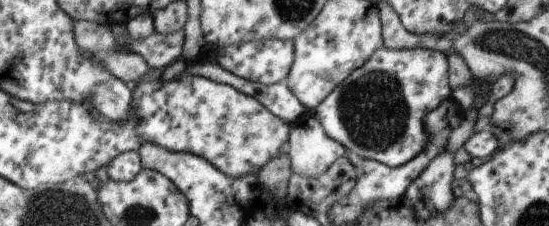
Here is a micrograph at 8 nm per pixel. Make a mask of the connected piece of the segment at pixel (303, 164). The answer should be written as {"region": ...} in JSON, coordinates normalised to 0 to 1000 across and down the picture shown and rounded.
{"region":[[[557,491],[526,558],[523,673],[537,770],[556,788],[585,779],[610,708],[630,686],[632,664],[596,602],[570,496]]]}

